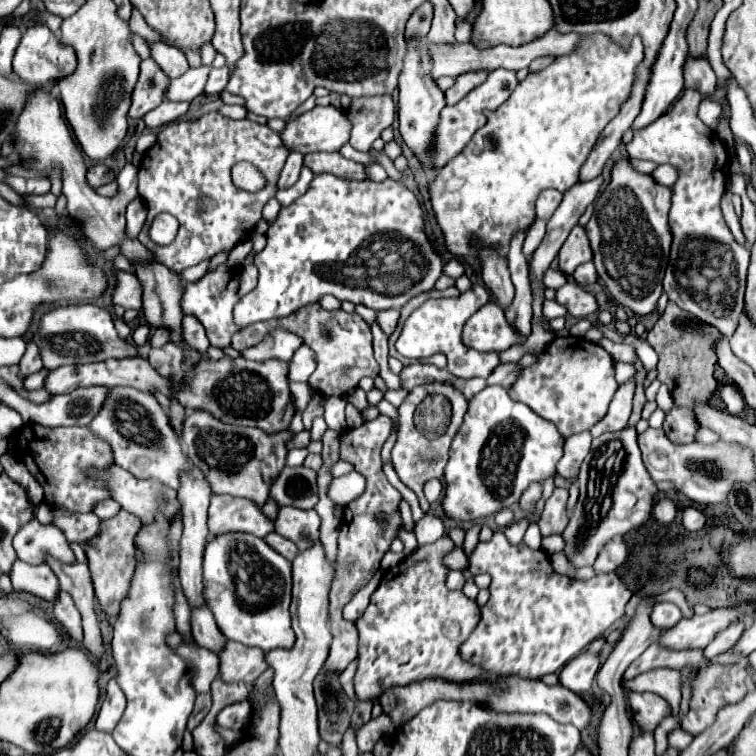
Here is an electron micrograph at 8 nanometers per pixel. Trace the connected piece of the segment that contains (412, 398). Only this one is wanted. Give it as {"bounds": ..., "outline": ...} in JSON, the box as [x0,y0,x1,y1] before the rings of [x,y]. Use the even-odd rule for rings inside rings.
{"bounds":[391,382,468,512],"outline":[[[433,382],[433,384],[417,386],[417,388],[413,388],[413,390],[407,394],[407,398],[403,400],[403,404],[399,406],[399,432],[397,432],[397,442],[395,442],[393,450],[391,450],[393,466],[395,466],[395,472],[399,474],[401,482],[403,482],[405,486],[409,486],[409,488],[417,494],[423,512],[429,510],[429,502],[427,502],[427,498],[423,496],[423,484],[425,484],[427,480],[431,480],[431,478],[441,478],[441,476],[443,476],[443,468],[445,468],[447,458],[449,458],[451,440],[453,440],[453,436],[457,434],[457,430],[459,430],[459,426],[461,426],[461,422],[463,422],[463,414],[465,414],[467,408],[468,401],[465,396],[461,394],[459,386],[447,384],[447,382]],[[435,392],[445,394],[445,396],[451,400],[451,404],[453,404],[453,416],[451,416],[451,424],[449,424],[449,428],[445,430],[445,434],[439,436],[439,438],[435,438],[435,440],[429,440],[429,438],[425,438],[425,436],[415,428],[413,414],[415,414],[415,410],[417,410],[419,402],[421,402],[427,394],[435,394]]]}

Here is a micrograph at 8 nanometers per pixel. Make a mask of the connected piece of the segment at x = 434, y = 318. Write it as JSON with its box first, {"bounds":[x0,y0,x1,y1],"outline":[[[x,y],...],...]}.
{"bounds":[397,284,499,378],"outline":[[[473,284],[467,292],[463,292],[459,298],[441,298],[441,300],[427,300],[423,306],[419,306],[403,324],[401,336],[397,340],[397,352],[405,358],[427,358],[437,352],[443,352],[449,360],[447,370],[457,378],[475,378],[475,376],[489,376],[493,368],[499,364],[499,356],[495,352],[483,354],[475,352],[461,342],[461,330],[467,316],[471,316],[475,310],[479,310],[483,304],[491,300],[491,294],[485,286]]]}

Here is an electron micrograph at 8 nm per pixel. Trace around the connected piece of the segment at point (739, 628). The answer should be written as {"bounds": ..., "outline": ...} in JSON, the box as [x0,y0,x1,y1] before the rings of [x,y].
{"bounds":[705,622,745,658],"outline":[[[739,622],[731,624],[729,628],[725,628],[725,630],[719,634],[719,638],[709,644],[709,648],[705,650],[705,656],[707,656],[707,658],[715,658],[715,656],[727,652],[729,648],[733,648],[733,644],[739,642],[743,630],[745,630],[745,628],[743,628],[743,624],[739,624]]]}

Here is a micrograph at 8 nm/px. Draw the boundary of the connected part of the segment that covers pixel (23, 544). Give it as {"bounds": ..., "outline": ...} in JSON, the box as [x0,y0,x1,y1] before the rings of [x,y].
{"bounds":[13,518,75,564],"outline":[[[35,518],[17,532],[13,538],[13,548],[19,560],[27,564],[43,564],[47,554],[65,564],[75,562],[75,554],[63,532],[55,526],[43,526]]]}

